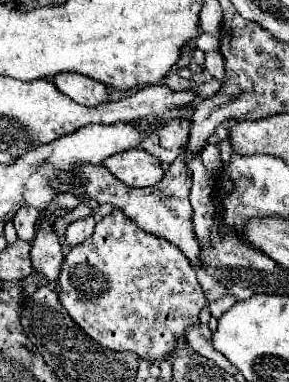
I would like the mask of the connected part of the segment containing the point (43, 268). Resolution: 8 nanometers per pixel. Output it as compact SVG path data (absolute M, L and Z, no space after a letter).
M48 220L42 222L36 238L32 240L30 260L32 260L34 272L40 274L42 278L46 278L56 288L56 280L60 274L64 254L62 254L62 246L58 242L58 236L54 234L52 224Z

